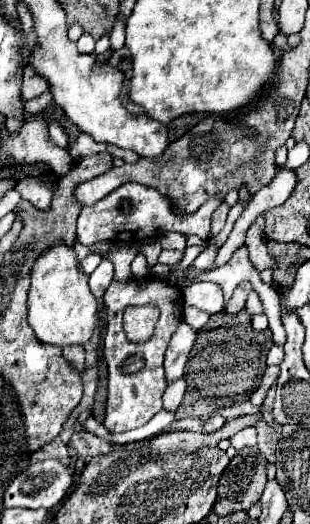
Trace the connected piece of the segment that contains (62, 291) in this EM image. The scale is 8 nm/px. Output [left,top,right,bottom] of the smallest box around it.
[28,243,96,347]

